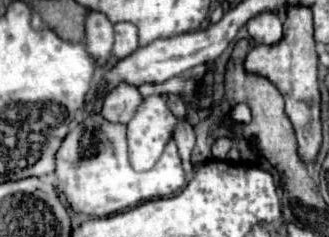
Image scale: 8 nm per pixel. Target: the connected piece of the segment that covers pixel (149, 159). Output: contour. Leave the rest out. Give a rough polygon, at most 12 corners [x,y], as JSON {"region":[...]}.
{"region":[[159,94],[127,124],[133,168],[151,168],[177,118]]}

